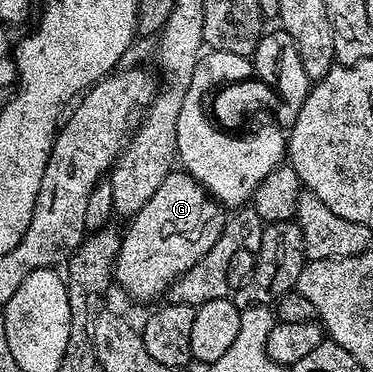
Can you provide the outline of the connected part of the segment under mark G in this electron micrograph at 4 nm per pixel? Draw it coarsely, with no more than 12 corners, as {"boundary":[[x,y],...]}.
{"boundary":[[173,171],[122,230],[114,267],[162,298],[223,240],[224,206]]}

